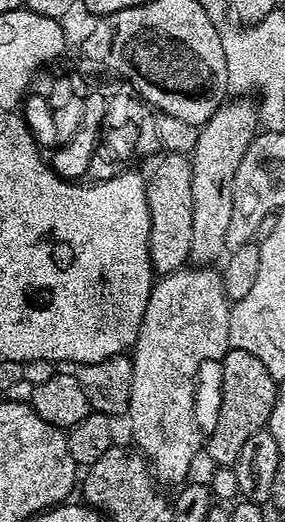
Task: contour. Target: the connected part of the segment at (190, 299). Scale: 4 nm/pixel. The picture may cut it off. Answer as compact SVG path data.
M187 266L180 271L165 273L150 290L148 306L130 354L133 362L132 393L126 416L130 420L135 447L146 458L154 479L163 485L181 485L189 477L186 475L196 454L201 453L204 435L194 414L197 370L204 360L221 361L229 351L230 309L221 273L206 266Z

